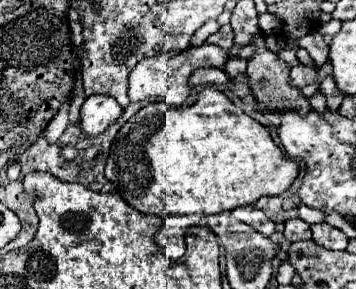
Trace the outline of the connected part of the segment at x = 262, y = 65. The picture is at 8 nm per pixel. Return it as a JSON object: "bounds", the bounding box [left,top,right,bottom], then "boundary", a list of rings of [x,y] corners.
{"bounds":[245,34,311,116],"boundary":[[[265,34],[257,36],[253,40],[253,46],[257,46],[259,52],[249,58],[247,72],[245,74],[249,78],[249,88],[253,92],[253,98],[259,104],[259,110],[269,110],[269,112],[277,112],[277,114],[283,114],[283,112],[299,112],[301,116],[307,116],[307,112],[311,110],[311,104],[309,104],[309,98],[303,96],[301,88],[289,84],[291,66],[287,66],[287,62],[279,60],[277,54],[271,54],[267,50],[267,46],[265,46]]]}

